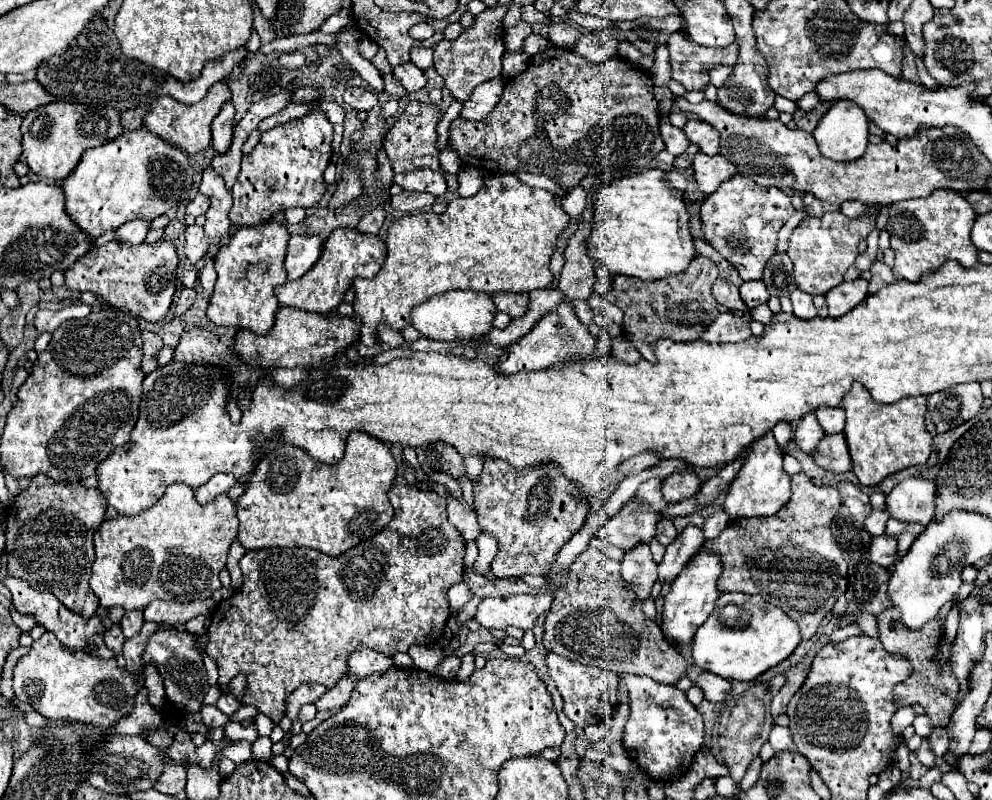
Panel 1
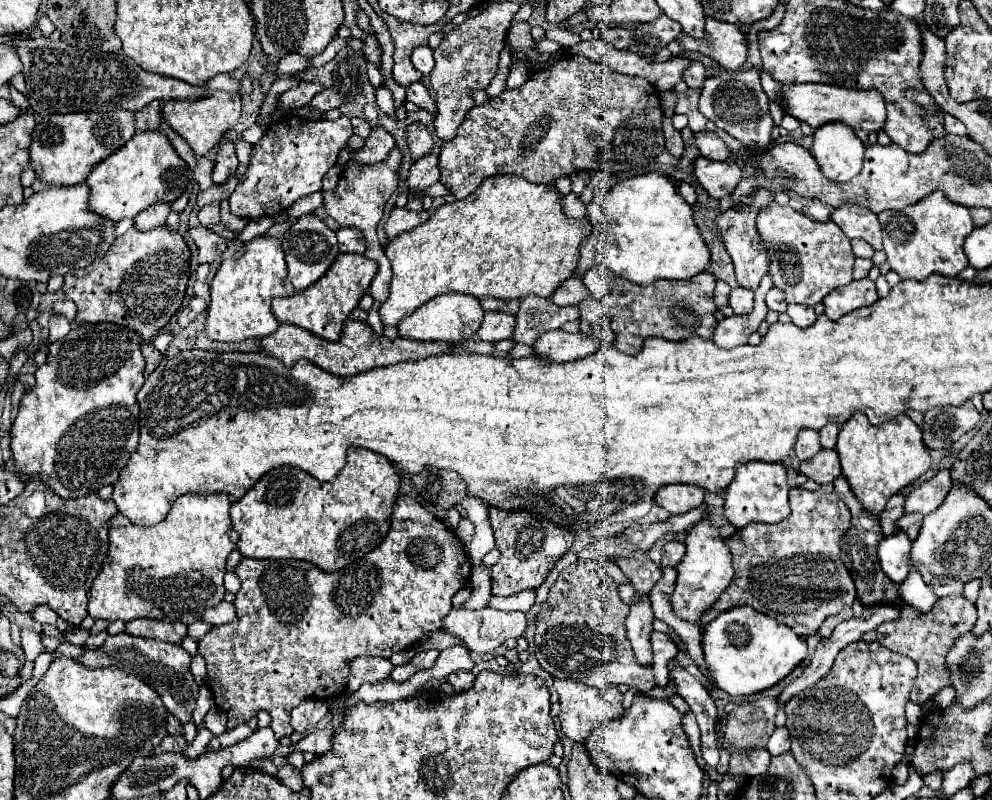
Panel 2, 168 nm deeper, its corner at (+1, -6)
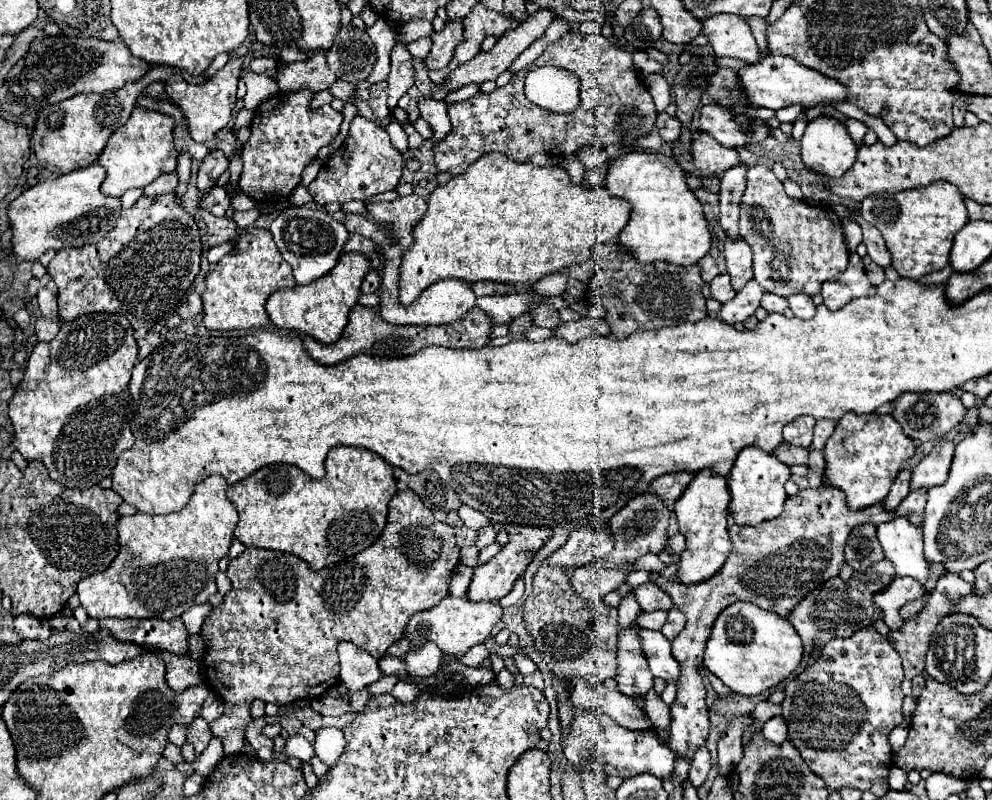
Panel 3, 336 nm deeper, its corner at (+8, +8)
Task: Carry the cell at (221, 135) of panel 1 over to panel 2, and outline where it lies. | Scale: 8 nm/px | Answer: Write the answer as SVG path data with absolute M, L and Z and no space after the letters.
M222 140L218 154L216 154L216 166L214 166L214 182L222 184L228 180L230 174L234 174L238 168L238 158L236 158L236 148L232 142Z

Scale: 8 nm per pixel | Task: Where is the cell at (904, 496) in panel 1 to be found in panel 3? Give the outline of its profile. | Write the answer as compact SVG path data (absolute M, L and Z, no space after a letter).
M941 440L929 456L925 456L913 470L911 488L933 488L943 484L949 476L955 444L951 440Z

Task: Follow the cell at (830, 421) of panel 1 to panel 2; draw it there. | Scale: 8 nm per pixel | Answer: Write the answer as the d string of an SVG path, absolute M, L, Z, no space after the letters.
M828 424L820 430L820 444L822 448L834 448L836 446L836 438L838 438L840 428L836 424Z

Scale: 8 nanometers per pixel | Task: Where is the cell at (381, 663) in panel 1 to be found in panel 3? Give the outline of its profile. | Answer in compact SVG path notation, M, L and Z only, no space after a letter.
M429 642L415 652L411 650L403 660L405 660L411 676L427 678L427 676L433 676L439 670L441 660L443 660L443 652L433 642Z

